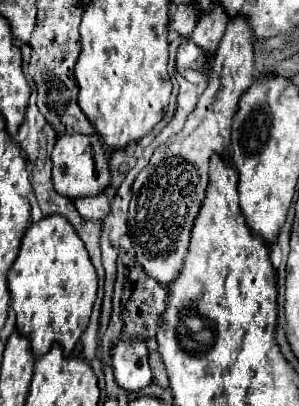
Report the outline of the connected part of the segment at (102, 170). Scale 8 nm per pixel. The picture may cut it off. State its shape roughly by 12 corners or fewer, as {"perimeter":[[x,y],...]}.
{"perimeter":[[97,134],[59,136],[53,186],[71,200],[103,194],[109,150]]}

